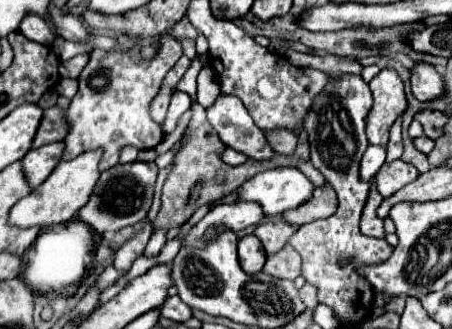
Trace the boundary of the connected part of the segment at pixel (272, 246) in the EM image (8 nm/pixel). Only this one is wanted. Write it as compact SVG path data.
M268 221L264 225L258 225L254 235L262 241L266 253L274 255L274 253L278 253L288 243L288 239L292 237L294 231L296 231L296 227L286 225L284 221L276 221L276 223Z

